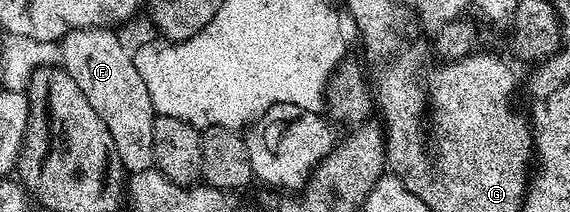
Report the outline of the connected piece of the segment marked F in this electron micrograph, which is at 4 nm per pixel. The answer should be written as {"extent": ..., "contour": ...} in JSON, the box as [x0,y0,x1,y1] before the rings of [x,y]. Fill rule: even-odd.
{"extent":[58,27,156,174],"contour":[[[92,27],[89,29],[68,29],[58,46],[61,58],[61,67],[73,79],[73,83],[89,99],[93,111],[101,117],[101,123],[109,129],[109,135],[113,137],[113,147],[117,147],[117,156],[121,159],[124,170],[128,174],[140,173],[152,168],[155,164],[153,155],[153,123],[156,119],[156,111],[149,99],[149,91],[145,83],[137,75],[137,69],[133,62],[132,54],[127,53],[125,46],[119,42],[118,37],[107,27]]]}

